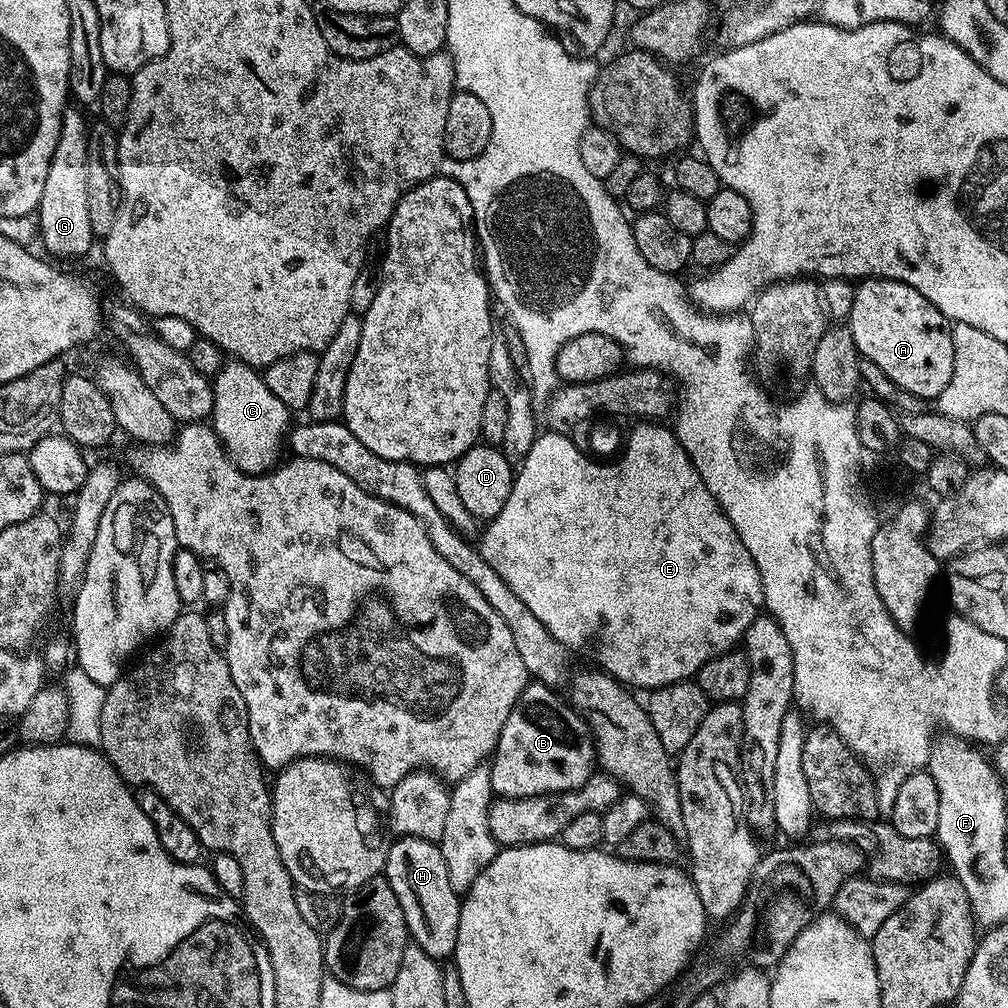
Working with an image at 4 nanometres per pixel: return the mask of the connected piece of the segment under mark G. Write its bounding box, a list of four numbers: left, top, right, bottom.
[38,106,94,256]

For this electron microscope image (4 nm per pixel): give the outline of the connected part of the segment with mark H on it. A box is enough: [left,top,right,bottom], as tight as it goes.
[382,836,461,962]

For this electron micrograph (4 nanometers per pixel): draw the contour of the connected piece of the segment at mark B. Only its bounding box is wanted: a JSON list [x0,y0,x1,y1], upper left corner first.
[490,682,597,798]

